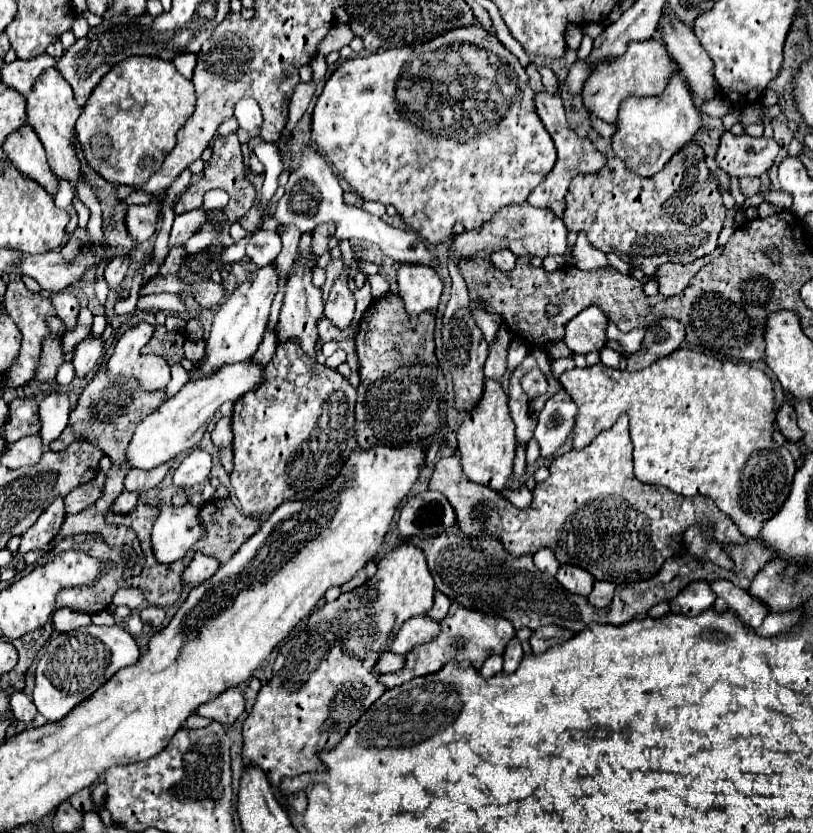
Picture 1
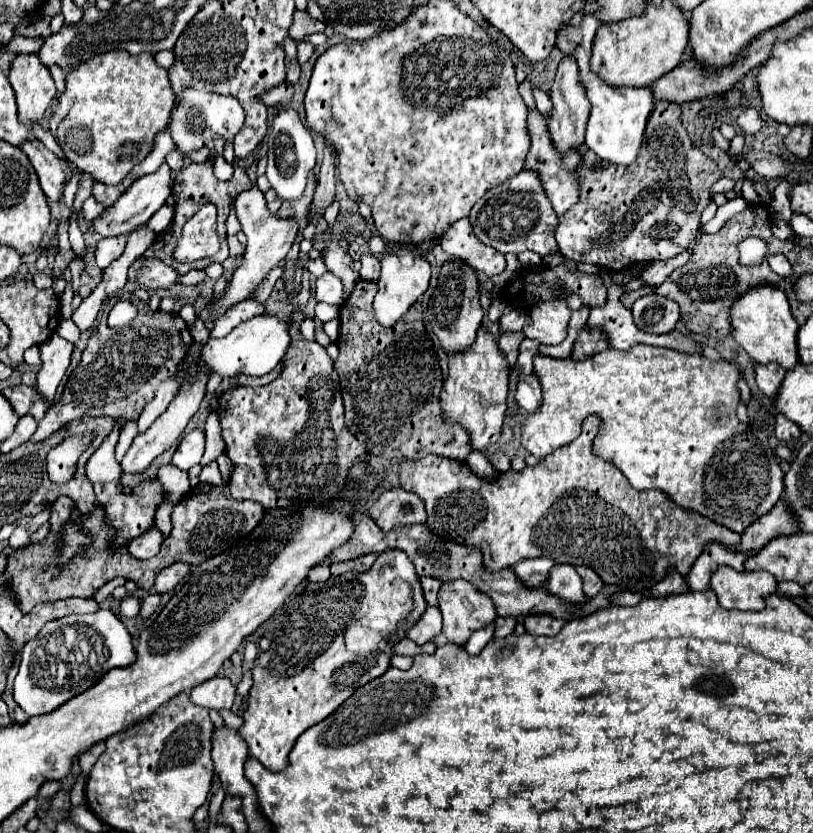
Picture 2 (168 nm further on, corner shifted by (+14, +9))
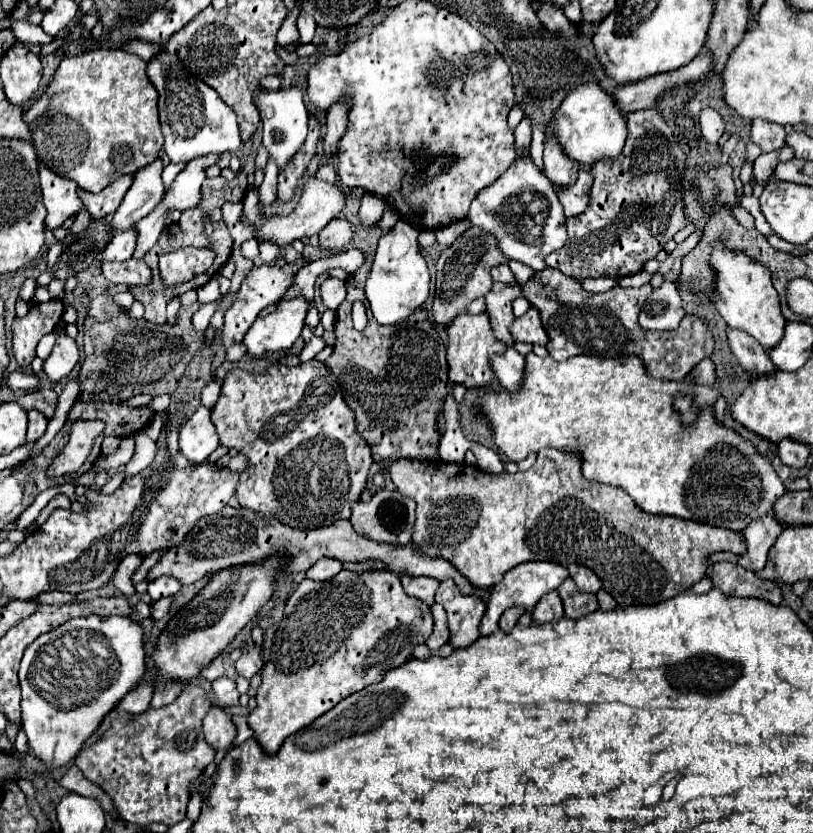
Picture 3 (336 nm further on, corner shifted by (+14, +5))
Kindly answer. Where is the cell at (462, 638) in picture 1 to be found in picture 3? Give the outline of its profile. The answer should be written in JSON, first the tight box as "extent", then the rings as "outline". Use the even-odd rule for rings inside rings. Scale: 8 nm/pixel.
{"extent":[436,579,486,649],"outline":[[[452,579],[440,583],[436,591],[436,603],[440,603],[448,613],[450,625],[450,645],[454,649],[472,645],[478,641],[480,619],[486,611],[486,603],[474,595],[462,595]]]}

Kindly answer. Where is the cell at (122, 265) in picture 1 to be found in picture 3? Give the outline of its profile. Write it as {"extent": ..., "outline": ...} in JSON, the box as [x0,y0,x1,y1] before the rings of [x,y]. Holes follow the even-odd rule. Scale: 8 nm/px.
{"extent":[102,229,136,261],"outline":[[[126,229],[122,233],[114,233],[108,247],[102,253],[104,261],[126,261],[134,255],[136,249],[136,233],[134,229]]]}

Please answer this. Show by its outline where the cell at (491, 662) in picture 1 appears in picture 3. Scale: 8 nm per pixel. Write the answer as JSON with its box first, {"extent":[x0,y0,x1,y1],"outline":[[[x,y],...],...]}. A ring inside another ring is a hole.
{"extent":[480,561,568,635],"outline":[[[528,561],[522,565],[516,565],[514,569],[510,569],[504,579],[494,585],[490,589],[490,597],[486,601],[486,613],[482,617],[480,623],[480,633],[482,635],[492,635],[498,629],[498,619],[500,615],[508,609],[508,607],[524,607],[524,609],[532,609],[542,595],[546,595],[552,589],[558,589],[558,585],[568,577],[568,569],[564,565],[554,565],[554,561]]]}

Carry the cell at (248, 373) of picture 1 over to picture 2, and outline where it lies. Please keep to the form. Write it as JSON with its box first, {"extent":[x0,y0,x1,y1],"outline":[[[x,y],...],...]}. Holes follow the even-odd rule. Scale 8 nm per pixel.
{"extent":[180,315,290,385],"outline":[[[268,315],[252,317],[250,321],[244,321],[236,329],[232,329],[230,335],[226,335],[222,339],[210,339],[202,347],[202,353],[198,353],[196,361],[192,361],[186,369],[182,369],[180,385],[194,381],[194,377],[198,377],[198,373],[202,373],[206,377],[220,375],[222,379],[230,379],[230,377],[238,377],[238,375],[262,377],[280,363],[282,355],[288,349],[288,343],[290,343],[290,335],[288,335],[286,321],[282,321],[278,317],[268,317]]]}

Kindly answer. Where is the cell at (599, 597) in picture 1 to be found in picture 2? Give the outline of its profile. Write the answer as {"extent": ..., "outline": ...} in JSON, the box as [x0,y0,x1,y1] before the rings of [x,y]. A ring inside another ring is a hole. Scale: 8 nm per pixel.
{"extent":[576,567,604,599],"outline":[[[578,567],[576,571],[578,571],[578,575],[582,577],[582,583],[584,583],[584,595],[588,599],[596,597],[598,591],[604,587],[604,581],[590,567]]]}

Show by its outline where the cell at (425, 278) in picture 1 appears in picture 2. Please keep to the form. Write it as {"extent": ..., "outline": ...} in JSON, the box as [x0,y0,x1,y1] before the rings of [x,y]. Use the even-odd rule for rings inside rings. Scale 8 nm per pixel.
{"extent":[374,253,430,327],"outline":[[[386,253],[382,257],[382,273],[378,279],[378,293],[374,297],[374,315],[380,325],[392,327],[412,303],[418,301],[426,293],[430,285],[430,263],[424,257],[416,257],[412,253]]]}

